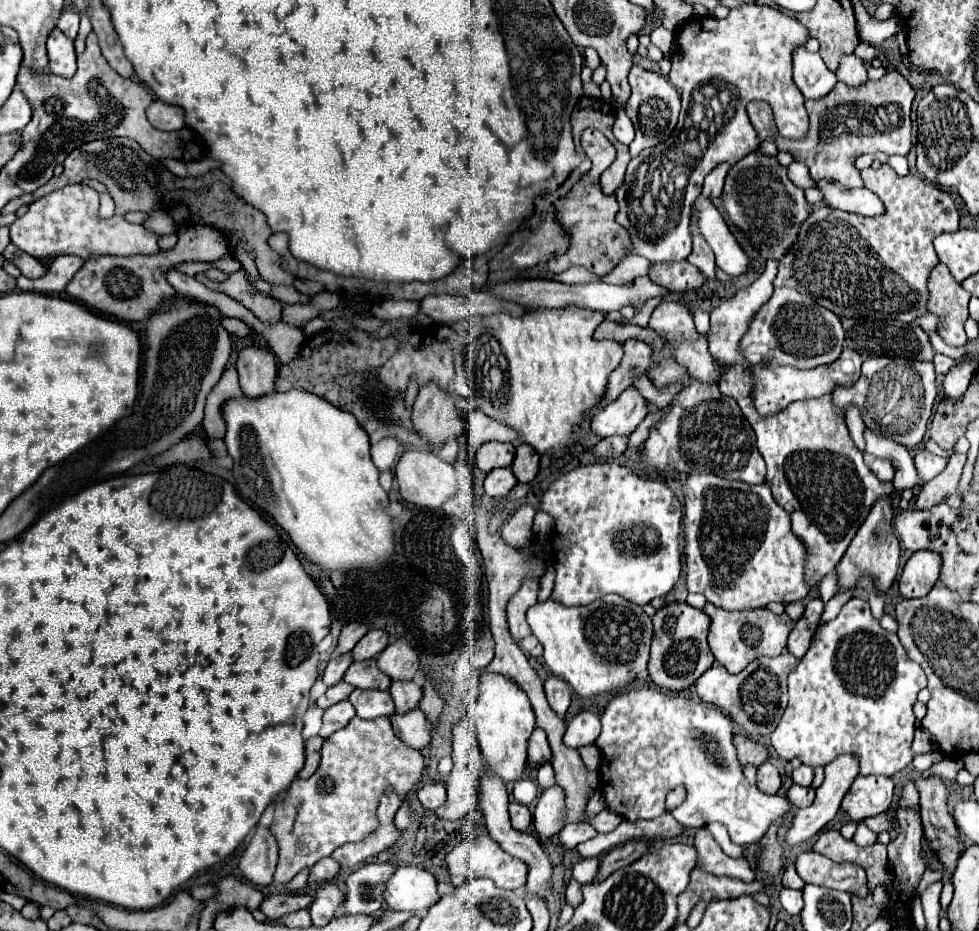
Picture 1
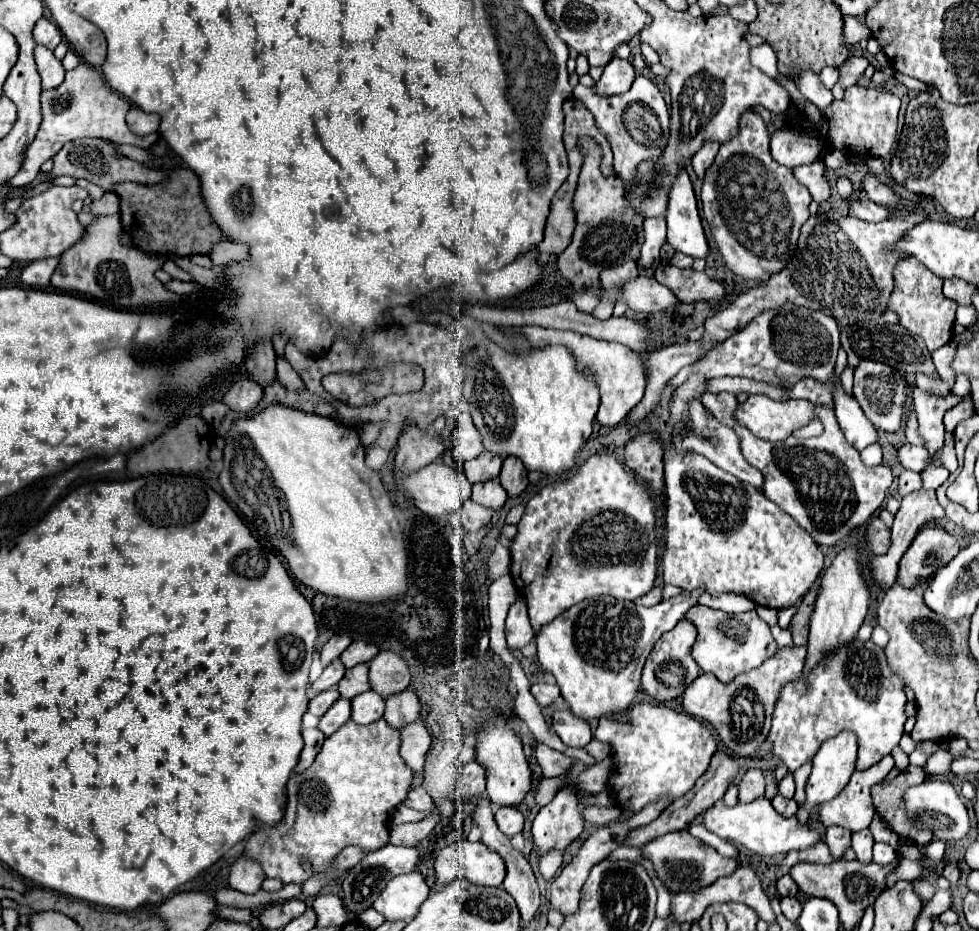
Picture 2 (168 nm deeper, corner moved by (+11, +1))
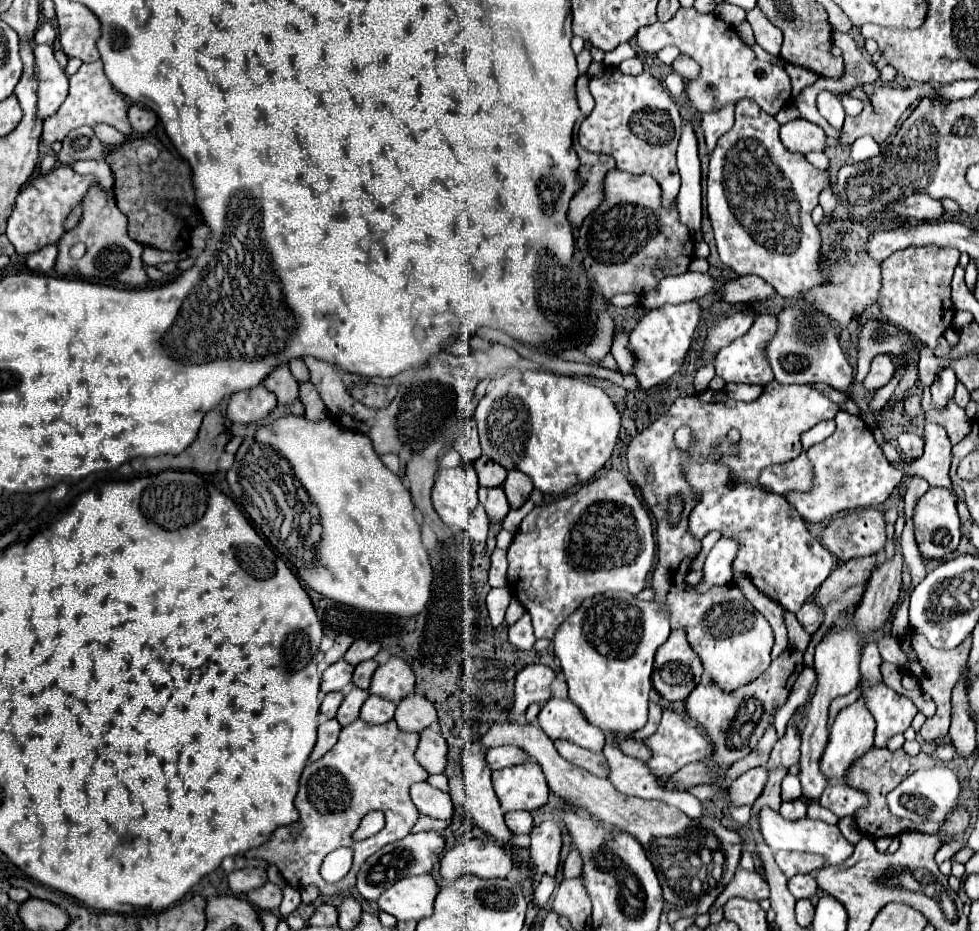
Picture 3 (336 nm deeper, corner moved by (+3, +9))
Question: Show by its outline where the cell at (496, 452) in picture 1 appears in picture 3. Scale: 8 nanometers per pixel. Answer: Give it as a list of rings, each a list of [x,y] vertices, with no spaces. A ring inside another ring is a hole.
[[[485,455],[475,461],[475,471],[479,475],[481,487],[501,487],[507,477],[507,471],[501,469],[497,463],[489,461],[489,457],[485,457]]]

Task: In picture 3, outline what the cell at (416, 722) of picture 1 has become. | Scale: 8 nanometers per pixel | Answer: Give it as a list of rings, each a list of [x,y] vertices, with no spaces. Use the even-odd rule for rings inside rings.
[[[437,727],[425,729],[419,739],[419,747],[415,751],[415,759],[427,773],[443,773],[447,765],[447,743],[441,737]]]

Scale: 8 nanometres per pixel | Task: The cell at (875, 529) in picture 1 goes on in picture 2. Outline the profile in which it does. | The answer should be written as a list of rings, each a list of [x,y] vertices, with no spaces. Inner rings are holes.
[[[849,545],[833,559],[833,563],[825,569],[821,577],[821,593],[817,595],[815,609],[809,621],[809,653],[807,653],[805,669],[817,665],[817,659],[821,661],[821,653],[825,653],[825,649],[835,649],[837,645],[845,645],[845,641],[851,641],[857,635],[867,615],[869,599],[871,593],[863,577],[861,549],[859,545]]]

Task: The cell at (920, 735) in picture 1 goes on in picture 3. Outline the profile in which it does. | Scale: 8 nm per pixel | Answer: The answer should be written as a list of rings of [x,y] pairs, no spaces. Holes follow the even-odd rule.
[[[829,783],[819,797],[819,803],[833,813],[845,809],[847,815],[853,815],[859,807],[867,805],[867,795],[859,789],[851,789],[845,783]]]

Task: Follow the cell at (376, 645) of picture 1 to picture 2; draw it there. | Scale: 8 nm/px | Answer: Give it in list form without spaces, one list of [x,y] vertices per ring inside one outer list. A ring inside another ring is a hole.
[[[357,639],[349,645],[349,649],[345,649],[345,653],[341,655],[341,661],[345,667],[353,667],[359,663],[369,663],[377,653],[379,653],[377,645],[367,643],[363,639]]]

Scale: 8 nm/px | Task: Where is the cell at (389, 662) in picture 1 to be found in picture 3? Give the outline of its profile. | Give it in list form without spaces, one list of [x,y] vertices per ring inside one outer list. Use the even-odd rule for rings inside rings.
[[[391,657],[385,665],[377,667],[369,693],[399,703],[409,693],[413,693],[413,687],[415,687],[415,675],[411,667],[403,659]]]

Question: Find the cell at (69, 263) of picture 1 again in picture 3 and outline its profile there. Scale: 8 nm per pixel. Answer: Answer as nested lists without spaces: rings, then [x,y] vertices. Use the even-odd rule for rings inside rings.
[[[45,245],[43,249],[27,255],[27,267],[35,273],[51,273],[57,259],[57,245]]]

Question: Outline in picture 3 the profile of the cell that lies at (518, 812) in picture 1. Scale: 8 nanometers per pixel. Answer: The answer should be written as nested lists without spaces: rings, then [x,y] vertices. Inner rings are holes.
[[[513,811],[513,813],[505,813],[505,823],[509,827],[511,833],[531,833],[533,829],[533,819],[529,811]]]

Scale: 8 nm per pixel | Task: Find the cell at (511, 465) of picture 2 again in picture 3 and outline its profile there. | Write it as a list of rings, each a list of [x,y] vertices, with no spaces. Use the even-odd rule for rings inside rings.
[[[509,471],[507,479],[503,483],[503,491],[507,495],[507,501],[509,501],[511,509],[519,509],[529,499],[529,495],[533,491],[533,483],[523,473]]]

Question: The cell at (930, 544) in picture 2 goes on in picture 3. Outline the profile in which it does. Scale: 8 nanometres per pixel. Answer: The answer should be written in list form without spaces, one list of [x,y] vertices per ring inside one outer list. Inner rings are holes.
[[[931,487],[913,509],[913,525],[915,525],[915,541],[925,559],[941,559],[951,555],[961,539],[961,521],[957,515],[957,499],[951,489]]]

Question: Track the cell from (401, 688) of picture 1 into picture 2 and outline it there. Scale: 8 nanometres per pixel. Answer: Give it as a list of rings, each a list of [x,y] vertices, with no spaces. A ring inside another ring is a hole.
[[[405,689],[401,693],[387,697],[387,709],[385,709],[385,721],[399,729],[401,725],[407,725],[419,717],[419,699],[411,689]]]

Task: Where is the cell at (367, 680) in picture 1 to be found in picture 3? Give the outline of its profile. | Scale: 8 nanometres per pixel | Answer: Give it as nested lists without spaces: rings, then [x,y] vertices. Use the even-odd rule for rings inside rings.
[[[373,659],[359,663],[353,671],[353,685],[359,689],[369,689],[375,669],[377,669],[377,661],[373,661]]]

